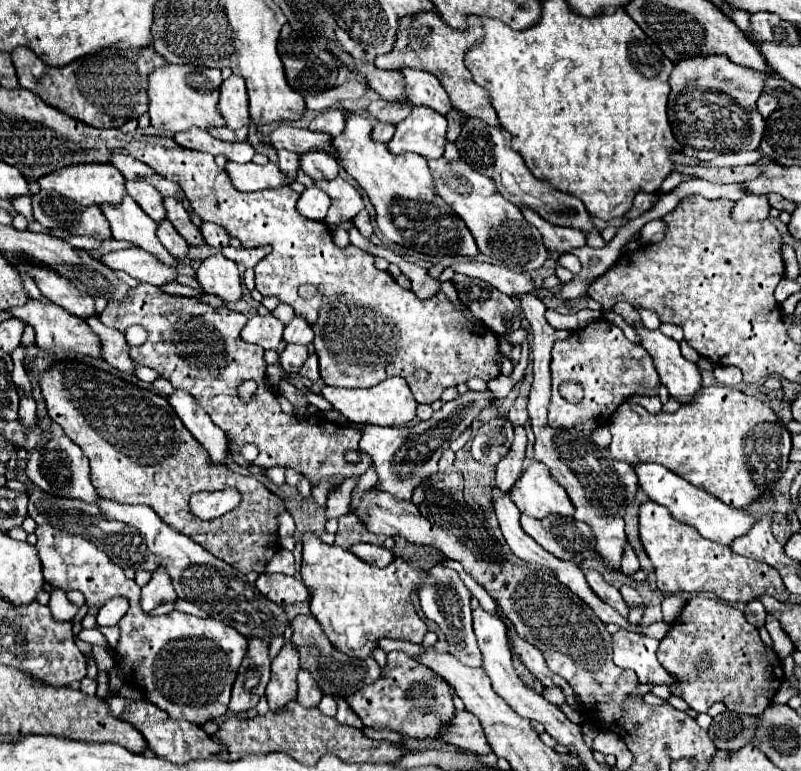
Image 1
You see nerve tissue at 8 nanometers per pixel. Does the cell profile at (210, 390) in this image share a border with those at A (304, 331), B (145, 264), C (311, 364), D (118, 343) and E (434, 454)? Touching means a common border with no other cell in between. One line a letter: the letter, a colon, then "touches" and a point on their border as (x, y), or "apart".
A: apart
B: touches (150, 283)
C: apart
D: touches (108, 326)
E: touches (359, 439)

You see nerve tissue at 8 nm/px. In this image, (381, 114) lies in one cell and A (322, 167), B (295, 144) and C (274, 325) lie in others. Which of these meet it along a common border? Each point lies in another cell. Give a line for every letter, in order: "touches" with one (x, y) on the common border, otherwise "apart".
A: apart
B: apart
C: apart

